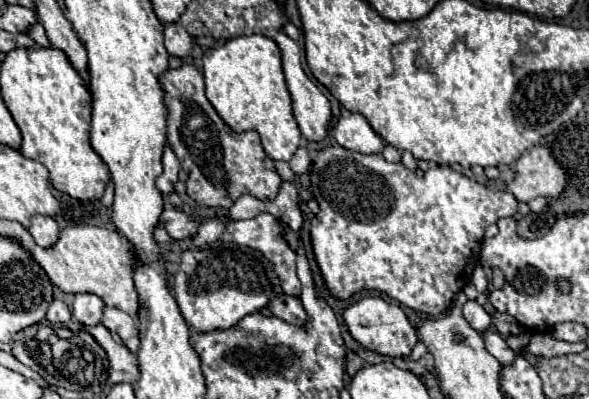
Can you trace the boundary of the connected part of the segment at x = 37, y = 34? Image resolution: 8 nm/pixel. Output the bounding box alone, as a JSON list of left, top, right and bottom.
[28,23,50,47]

